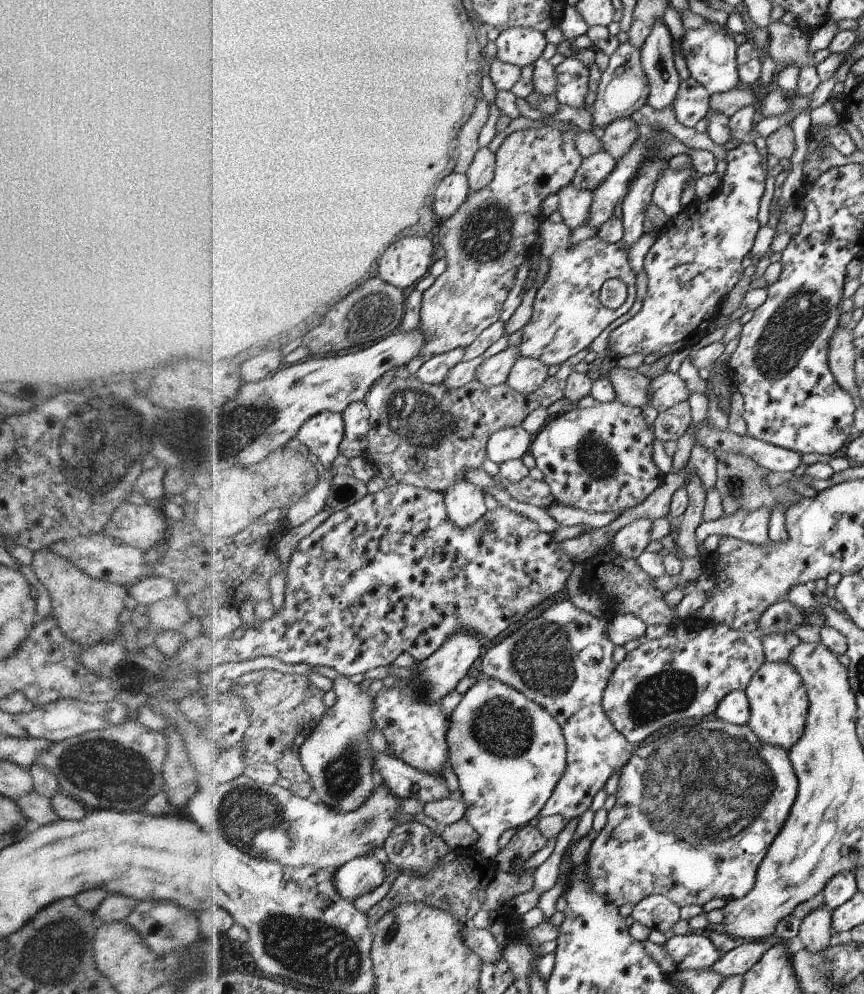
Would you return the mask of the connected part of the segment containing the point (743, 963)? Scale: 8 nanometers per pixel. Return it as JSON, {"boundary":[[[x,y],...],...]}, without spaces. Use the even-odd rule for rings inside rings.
{"boundary":[[[766,940],[740,941],[734,950],[730,950],[728,954],[722,954],[720,960],[716,961],[711,969],[724,978],[732,975],[743,976],[770,947],[770,942]]]}

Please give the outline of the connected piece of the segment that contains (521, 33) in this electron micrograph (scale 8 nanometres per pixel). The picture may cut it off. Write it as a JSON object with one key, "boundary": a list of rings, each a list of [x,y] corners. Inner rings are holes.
{"boundary":[[[512,27],[500,31],[495,44],[497,47],[496,59],[522,69],[530,64],[534,65],[542,57],[542,52],[548,42],[543,32],[539,30]]]}

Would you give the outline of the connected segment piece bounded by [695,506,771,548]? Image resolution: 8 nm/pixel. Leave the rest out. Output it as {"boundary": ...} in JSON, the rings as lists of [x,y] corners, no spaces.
{"boundary":[[[760,506],[758,510],[752,512],[738,508],[734,514],[722,515],[716,520],[702,522],[695,532],[698,548],[704,544],[704,540],[710,534],[740,538],[742,542],[750,542],[752,546],[768,546],[770,514],[771,511],[766,506]]]}

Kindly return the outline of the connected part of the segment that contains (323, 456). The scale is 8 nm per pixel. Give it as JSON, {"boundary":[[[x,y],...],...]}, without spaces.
{"boundary":[[[326,411],[318,414],[300,429],[298,438],[319,457],[321,468],[332,468],[342,454],[341,446],[346,438],[344,413]]]}

